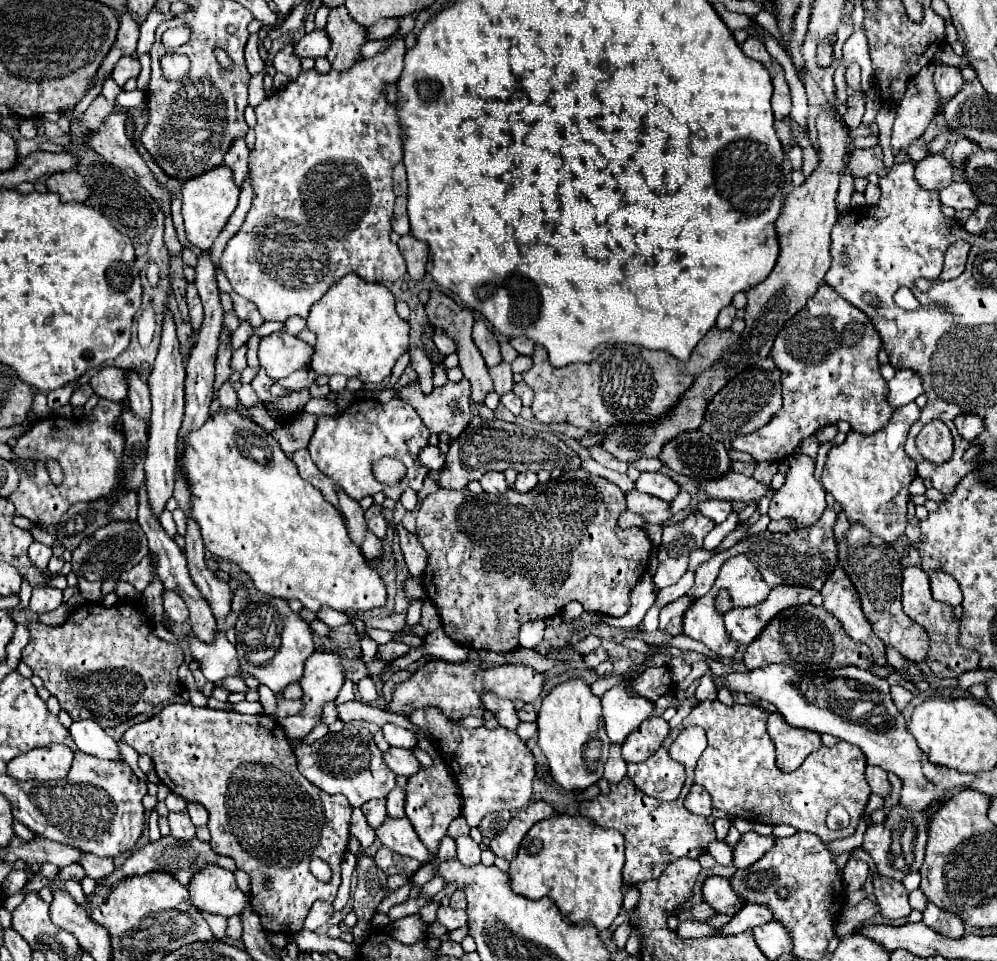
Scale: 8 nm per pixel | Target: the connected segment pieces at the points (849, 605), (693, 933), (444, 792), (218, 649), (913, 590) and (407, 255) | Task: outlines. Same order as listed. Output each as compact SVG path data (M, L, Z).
M840 566L834 568L834 572L826 580L826 584L822 586L820 594L824 598L822 606L840 620L840 624L844 626L848 636L856 642L870 646L870 650L874 654L874 662L878 666L886 666L888 664L886 646L872 632L872 626L868 624L868 618L864 616L864 612L860 608L860 596L856 592L854 584L850 584L844 568L840 568Z
M684 920L678 924L676 934L680 938L702 938L702 936L714 936L714 928L702 924L702 922L694 922L694 920Z
M436 758L432 768L422 768L418 774L408 778L404 808L422 844L428 848L428 852L436 854L450 822L460 816L460 788L456 788L456 780L452 780L452 772L448 772L448 764L444 764L442 758Z
M224 632L216 634L212 646L200 642L194 634L186 636L194 660L200 662L200 670L208 682L220 682L228 676L238 676L238 658L236 648L228 642Z
M908 566L904 570L904 580L902 580L902 606L904 612L918 624L922 624L930 636L930 652L928 652L928 666L932 668L932 672L940 678L956 678L968 670L978 670L980 662L978 662L978 654L974 650L966 650L962 646L956 644L958 640L958 622L954 620L952 608L948 608L948 604L936 602L930 594L930 578L928 574L918 568L918 566Z
M406 234L400 238L398 248L406 260L408 274L414 280L422 280L426 274L426 262L428 262L428 244L416 240L412 234Z

